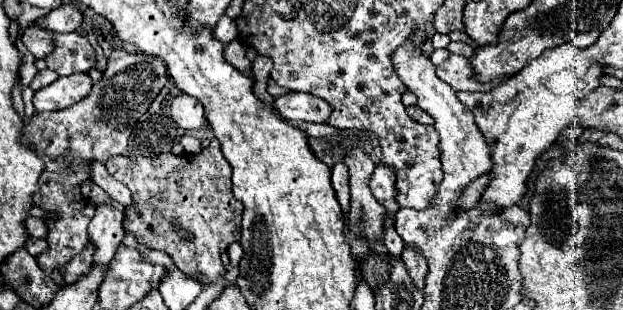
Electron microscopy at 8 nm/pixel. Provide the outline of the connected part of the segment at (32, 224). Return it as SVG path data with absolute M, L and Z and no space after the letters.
M29 218L25 222L25 228L27 232L33 236L33 238L47 238L49 234L49 228L47 228L47 222L43 218Z

